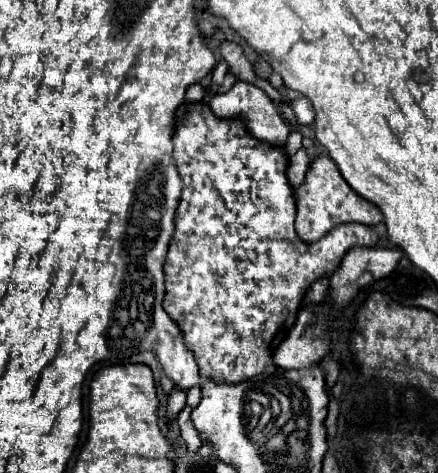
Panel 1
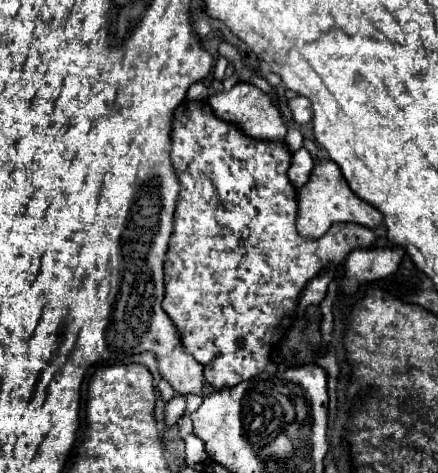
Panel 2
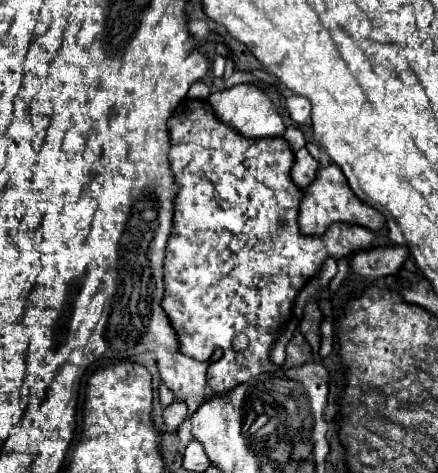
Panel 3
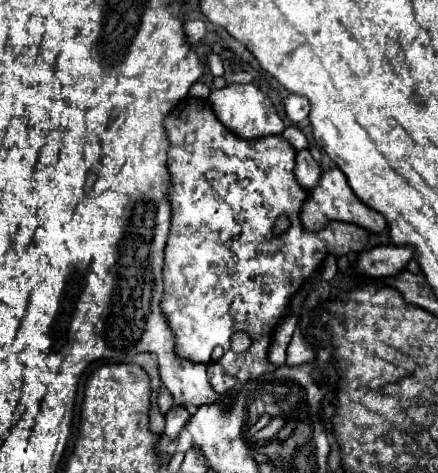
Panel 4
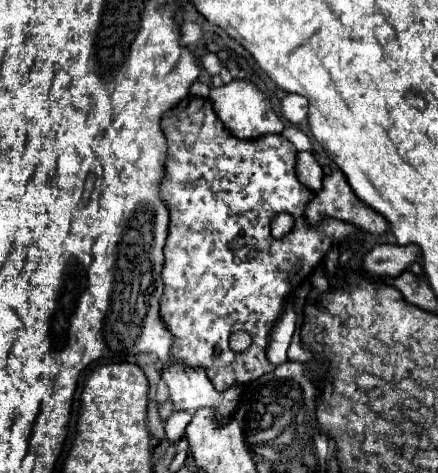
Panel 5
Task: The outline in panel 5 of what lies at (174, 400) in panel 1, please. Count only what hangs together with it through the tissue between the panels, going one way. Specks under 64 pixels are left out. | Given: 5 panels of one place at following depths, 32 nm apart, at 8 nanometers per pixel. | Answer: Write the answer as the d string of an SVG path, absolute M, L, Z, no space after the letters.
M174 412L168 420L166 420L166 438L170 444L176 444L178 440L182 440L186 426L190 424L192 416L188 412Z

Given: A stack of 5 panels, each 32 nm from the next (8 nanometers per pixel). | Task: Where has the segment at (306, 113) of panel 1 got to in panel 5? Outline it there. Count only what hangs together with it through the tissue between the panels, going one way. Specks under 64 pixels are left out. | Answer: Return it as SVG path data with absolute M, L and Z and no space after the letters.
M286 94L282 100L280 100L280 106L282 106L282 114L288 122L292 124L300 124L304 118L306 118L306 112L308 112L308 100L304 96L296 96L296 94Z

